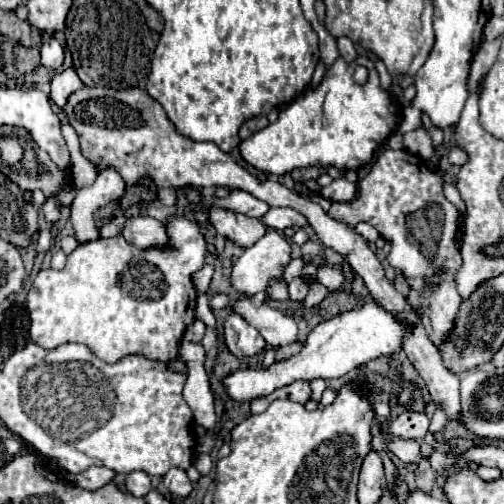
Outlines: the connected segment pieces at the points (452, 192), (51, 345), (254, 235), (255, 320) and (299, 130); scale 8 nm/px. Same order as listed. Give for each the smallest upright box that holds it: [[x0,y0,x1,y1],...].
[[444,183,464,215],[26,217,208,363],[210,209,266,249],[210,295,298,347],[240,57,398,175]]

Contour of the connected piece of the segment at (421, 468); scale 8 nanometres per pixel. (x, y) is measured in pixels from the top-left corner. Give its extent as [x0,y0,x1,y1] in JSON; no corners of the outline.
[416,459,436,493]

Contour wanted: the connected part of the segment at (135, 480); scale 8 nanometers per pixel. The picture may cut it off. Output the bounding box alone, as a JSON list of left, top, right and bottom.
[124,471,152,497]

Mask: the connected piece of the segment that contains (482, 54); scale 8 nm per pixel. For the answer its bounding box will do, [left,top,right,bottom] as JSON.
[468,37,502,91]

